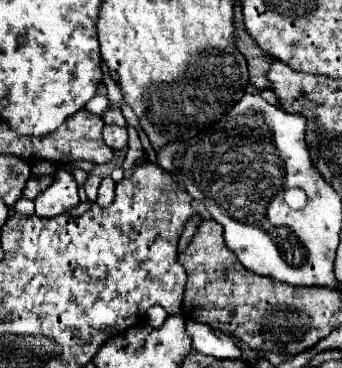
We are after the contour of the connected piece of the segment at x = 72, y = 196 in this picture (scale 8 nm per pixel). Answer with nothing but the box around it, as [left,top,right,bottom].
[34,168,80,218]

